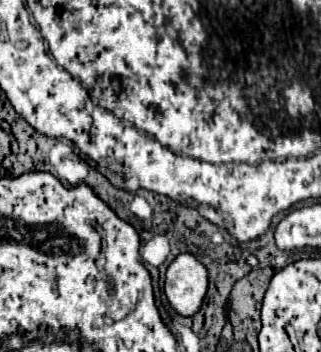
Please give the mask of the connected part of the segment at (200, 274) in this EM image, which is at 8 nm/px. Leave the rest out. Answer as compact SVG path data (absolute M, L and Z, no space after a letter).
M178 254L166 270L164 292L182 316L192 316L202 306L208 290L208 270L192 254Z

